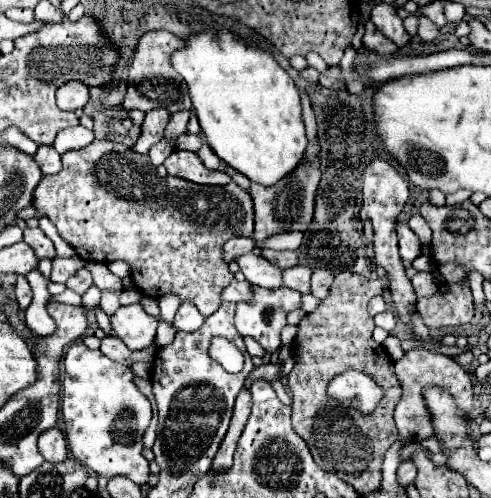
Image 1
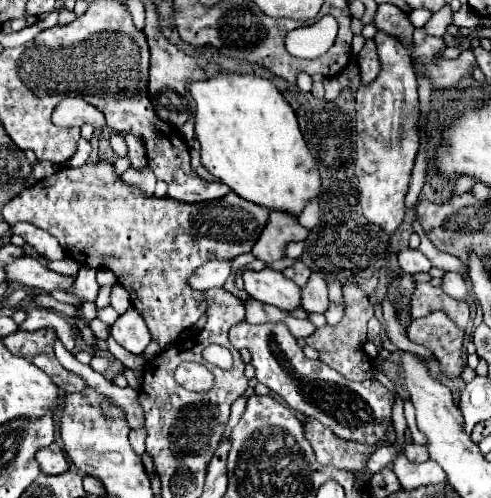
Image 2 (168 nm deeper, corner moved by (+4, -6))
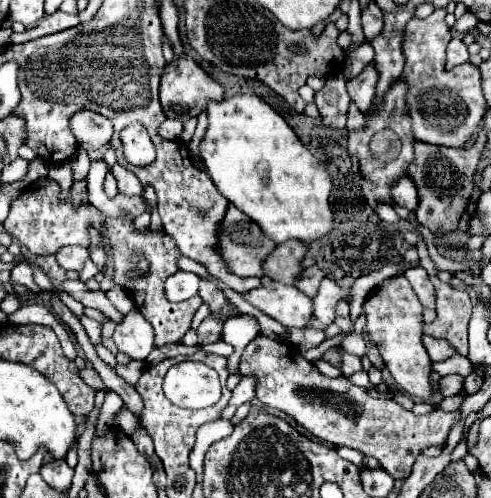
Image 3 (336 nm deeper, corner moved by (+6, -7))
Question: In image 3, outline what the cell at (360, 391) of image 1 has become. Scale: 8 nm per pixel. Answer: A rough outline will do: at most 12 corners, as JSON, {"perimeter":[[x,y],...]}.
{"perimeter":[[258,335],[256,397],[406,479],[460,411],[414,415]]}

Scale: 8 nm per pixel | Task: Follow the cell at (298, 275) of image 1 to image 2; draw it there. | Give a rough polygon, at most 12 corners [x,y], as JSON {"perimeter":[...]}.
{"perimeter":[[312,272],[302,288],[302,308],[324,312],[328,290],[322,274]]}

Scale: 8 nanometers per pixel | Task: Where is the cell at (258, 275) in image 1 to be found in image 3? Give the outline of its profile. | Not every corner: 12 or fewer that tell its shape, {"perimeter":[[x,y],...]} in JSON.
{"perimeter":[[296,287],[254,289],[244,299],[284,327],[306,327],[312,299]]}

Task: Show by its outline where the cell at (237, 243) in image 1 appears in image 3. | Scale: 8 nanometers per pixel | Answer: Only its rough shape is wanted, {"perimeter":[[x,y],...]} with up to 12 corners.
{"perimeter":[[176,271],[164,283],[166,299],[178,303],[198,293],[198,275]]}

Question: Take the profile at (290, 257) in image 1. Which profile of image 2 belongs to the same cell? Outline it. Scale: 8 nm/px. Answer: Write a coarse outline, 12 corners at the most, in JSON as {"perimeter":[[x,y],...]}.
{"perimeter":[[302,260],[286,268],[282,274],[294,284],[304,286],[310,268]]}

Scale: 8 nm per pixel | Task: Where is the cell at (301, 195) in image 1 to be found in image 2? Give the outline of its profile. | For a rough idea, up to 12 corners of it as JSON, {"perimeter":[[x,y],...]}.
{"perimeter":[[270,210],[252,254],[262,262],[284,256],[284,246],[304,240],[294,214]]}

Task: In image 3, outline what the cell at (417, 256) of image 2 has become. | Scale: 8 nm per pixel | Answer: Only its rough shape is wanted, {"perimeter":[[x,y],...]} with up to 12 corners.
{"perimeter":[[424,267],[404,273],[424,309],[434,309],[434,285]]}

